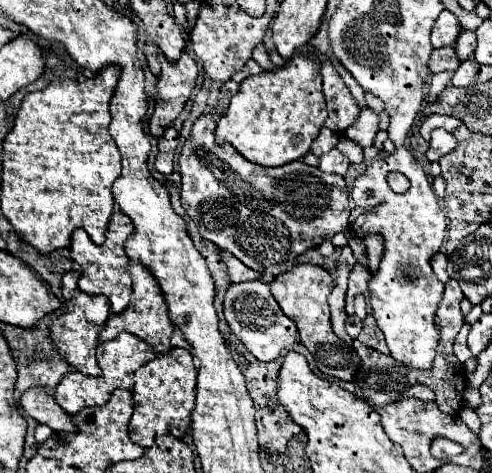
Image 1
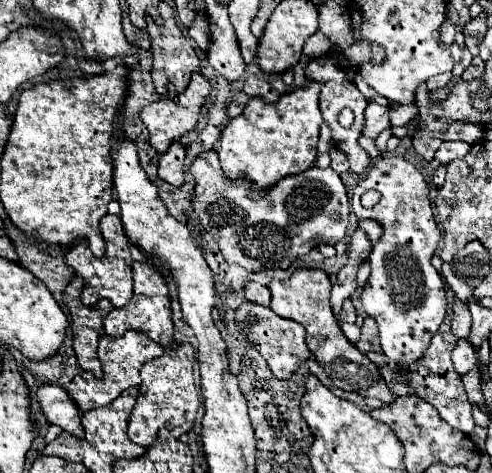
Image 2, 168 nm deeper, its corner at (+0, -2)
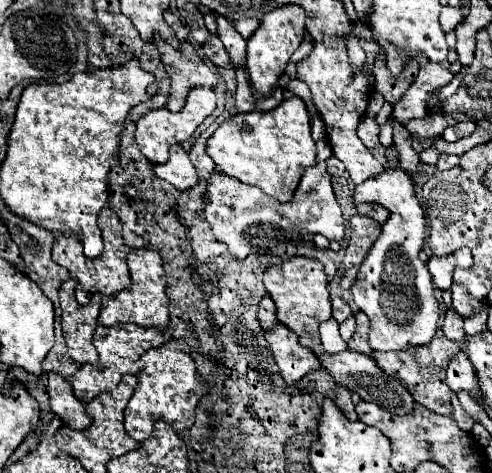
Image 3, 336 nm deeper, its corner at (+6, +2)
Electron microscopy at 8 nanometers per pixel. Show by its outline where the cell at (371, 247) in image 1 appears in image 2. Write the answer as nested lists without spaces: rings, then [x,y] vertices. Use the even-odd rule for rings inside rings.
[[[360,219],[360,221],[358,221],[358,225],[360,225],[360,229],[368,235],[368,239],[370,239],[370,243],[372,243],[372,245],[380,239],[380,235],[382,235],[382,227],[380,227],[376,221]]]

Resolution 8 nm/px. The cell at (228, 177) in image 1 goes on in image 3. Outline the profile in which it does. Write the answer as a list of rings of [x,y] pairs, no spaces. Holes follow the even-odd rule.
[[[324,161],[304,171],[302,181],[290,203],[278,203],[256,187],[244,185],[228,175],[214,173],[212,181],[208,183],[208,205],[204,209],[204,215],[218,241],[226,243],[230,253],[240,259],[248,257],[250,253],[282,257],[290,241],[298,241],[306,235],[322,233],[326,239],[332,241],[340,241],[346,235],[344,217],[332,193],[330,175]]]

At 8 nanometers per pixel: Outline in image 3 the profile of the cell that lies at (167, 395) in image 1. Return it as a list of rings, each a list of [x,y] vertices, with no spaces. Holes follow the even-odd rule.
[[[172,339],[166,341],[162,347],[144,353],[142,357],[144,367],[138,373],[138,385],[134,389],[134,395],[126,405],[126,421],[124,421],[126,433],[136,441],[148,439],[156,421],[164,421],[176,431],[184,431],[194,425],[196,405],[206,395],[208,389],[202,377],[196,373],[192,357],[182,349],[190,349],[184,343],[184,339]]]

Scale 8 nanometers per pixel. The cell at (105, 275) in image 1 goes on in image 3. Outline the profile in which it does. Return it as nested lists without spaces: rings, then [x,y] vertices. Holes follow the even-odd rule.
[[[56,233],[56,241],[52,247],[52,259],[66,267],[71,277],[78,281],[81,289],[87,293],[102,293],[112,295],[120,289],[126,289],[130,285],[130,273],[128,265],[124,267],[110,267],[110,263],[104,263],[102,257],[88,259],[82,253],[82,243],[78,237],[64,237]]]

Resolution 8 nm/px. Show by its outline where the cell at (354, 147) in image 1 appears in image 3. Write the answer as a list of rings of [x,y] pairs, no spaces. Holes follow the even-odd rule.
[[[364,117],[362,121],[360,121],[360,125],[358,125],[358,137],[362,139],[362,143],[368,147],[368,149],[374,149],[376,145],[380,145],[380,141],[378,141],[378,131],[380,131],[380,127],[378,127],[378,123],[376,123],[376,119],[374,117]]]

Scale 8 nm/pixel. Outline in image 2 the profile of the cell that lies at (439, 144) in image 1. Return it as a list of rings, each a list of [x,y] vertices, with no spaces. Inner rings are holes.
[[[444,141],[440,149],[434,153],[434,159],[438,159],[442,165],[450,163],[452,159],[464,157],[470,151],[470,145],[464,141]]]

